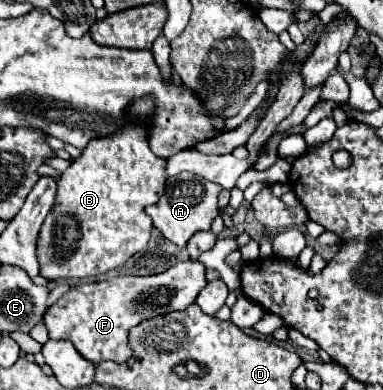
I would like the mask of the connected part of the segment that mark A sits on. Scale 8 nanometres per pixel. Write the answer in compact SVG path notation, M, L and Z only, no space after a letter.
M182 172L174 178L166 180L166 188L158 204L152 204L146 208L146 214L152 218L154 226L162 232L162 236L176 246L184 248L192 234L200 230L210 230L214 218L218 216L218 192L222 188L218 184L208 182L202 176L196 176L192 172Z

